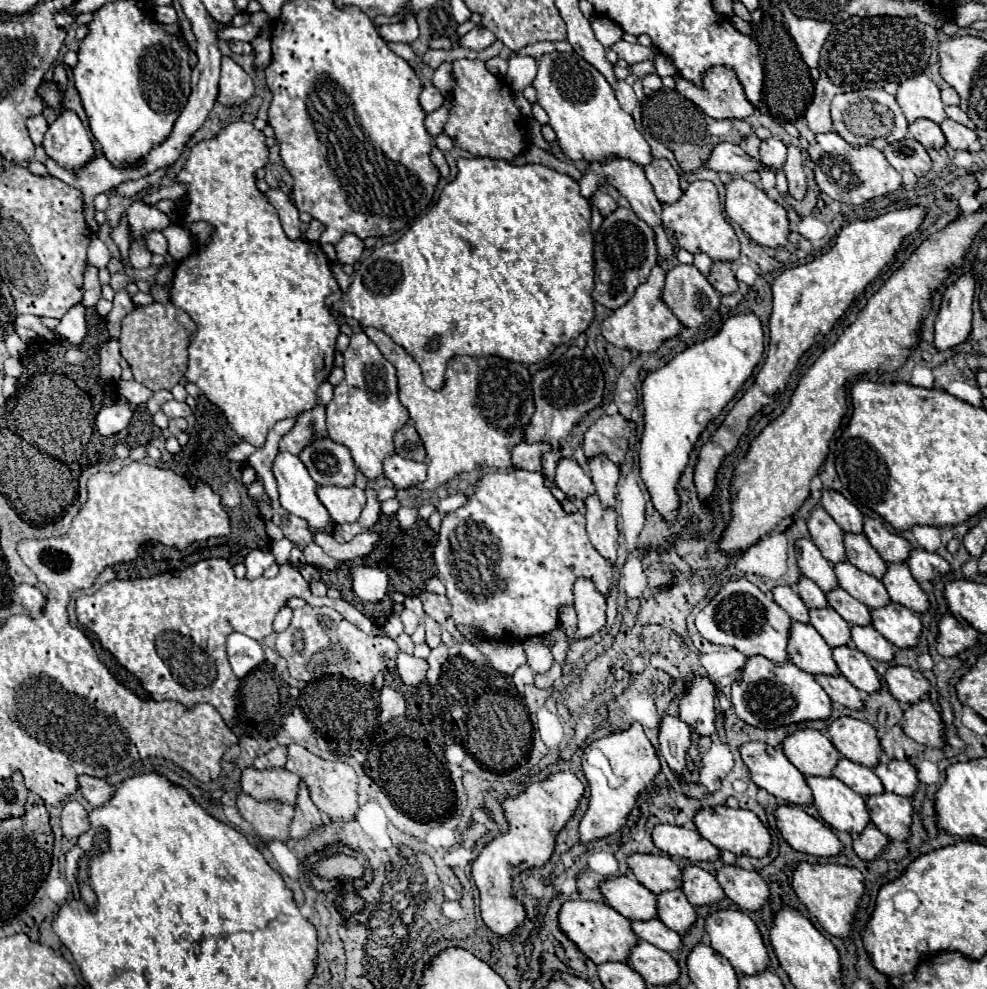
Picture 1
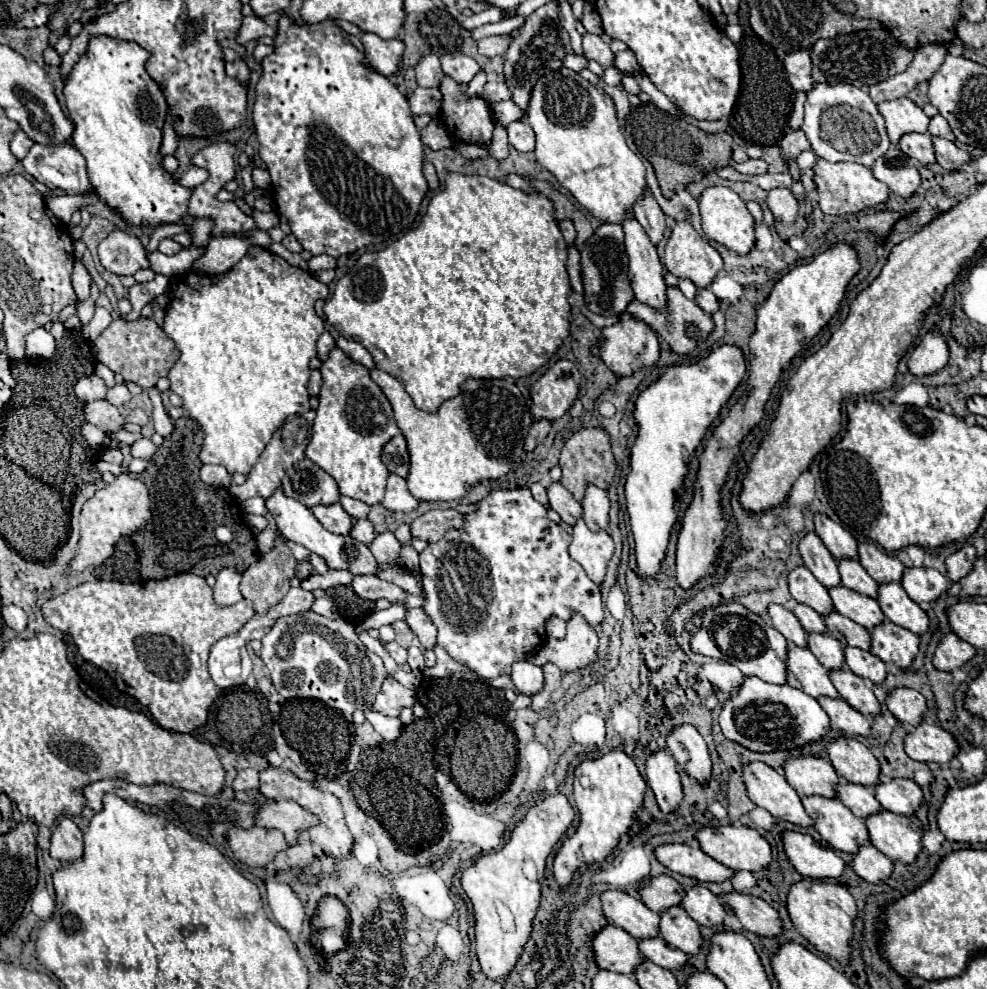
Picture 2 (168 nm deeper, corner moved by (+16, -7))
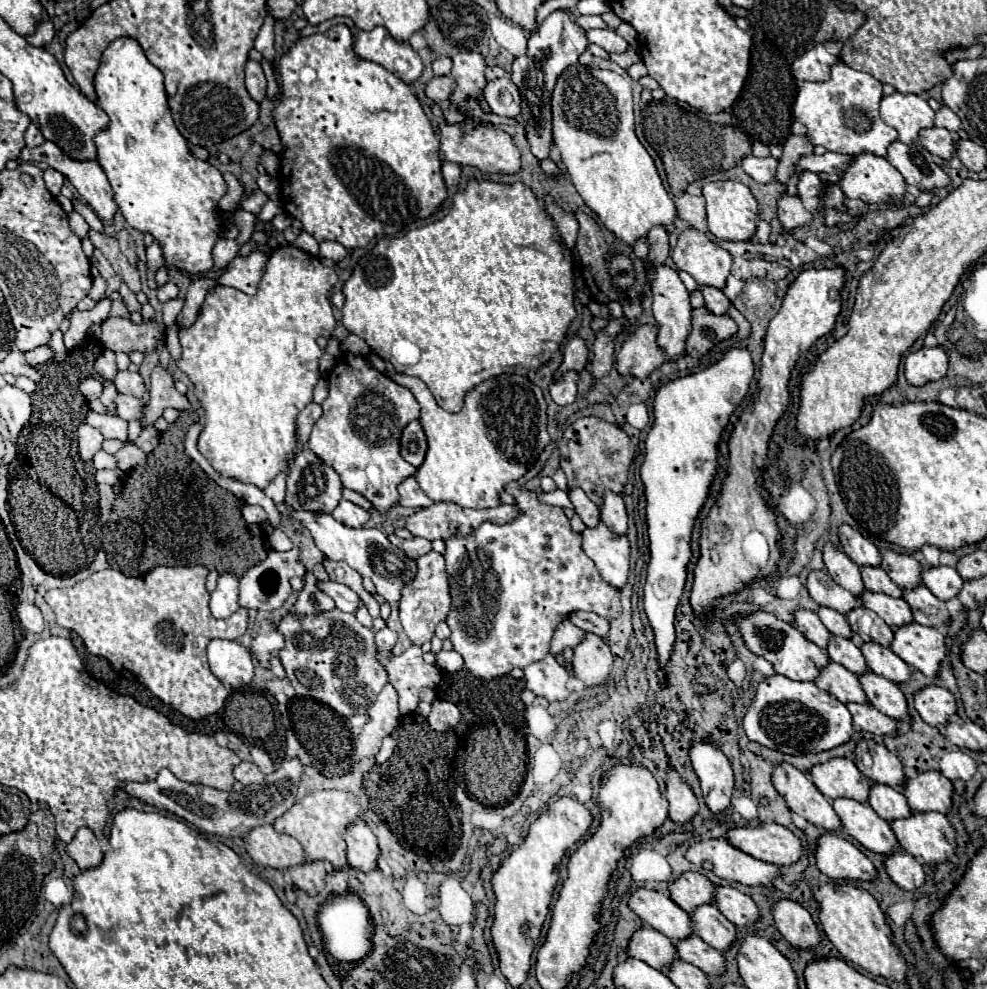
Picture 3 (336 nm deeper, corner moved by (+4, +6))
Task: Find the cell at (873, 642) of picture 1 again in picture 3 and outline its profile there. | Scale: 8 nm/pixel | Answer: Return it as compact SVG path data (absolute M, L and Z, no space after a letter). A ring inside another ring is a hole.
M870 641L870 643L862 645L862 655L864 655L870 671L874 671L894 683L902 683L902 681L910 679L910 667L890 647L882 647L882 645Z

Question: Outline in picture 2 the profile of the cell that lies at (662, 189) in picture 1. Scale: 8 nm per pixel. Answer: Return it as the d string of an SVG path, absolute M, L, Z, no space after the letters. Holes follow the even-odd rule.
M650 190L644 194L644 200L640 200L640 204L636 204L634 216L636 216L636 220L640 222L640 226L646 230L650 242L652 242L654 246L658 246L658 242L660 242L662 236L664 236L664 228L666 228L664 218L666 218L666 216L664 216L664 212L660 210L660 206L658 206L658 202L654 200L654 196L652 196Z

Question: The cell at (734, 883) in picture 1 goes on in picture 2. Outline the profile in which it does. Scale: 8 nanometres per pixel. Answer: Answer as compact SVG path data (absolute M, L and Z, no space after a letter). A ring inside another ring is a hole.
M730 892L722 896L726 904L734 910L738 920L748 932L754 932L756 936L778 936L782 932L782 920L776 908L772 908L762 898L754 898L740 892Z

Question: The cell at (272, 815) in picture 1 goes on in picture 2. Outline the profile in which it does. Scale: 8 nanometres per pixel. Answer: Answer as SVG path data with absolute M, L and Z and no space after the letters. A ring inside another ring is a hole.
M252 826L250 830L232 828L232 832L228 832L228 844L234 858L250 868L266 868L278 852L288 848L280 832L258 826Z

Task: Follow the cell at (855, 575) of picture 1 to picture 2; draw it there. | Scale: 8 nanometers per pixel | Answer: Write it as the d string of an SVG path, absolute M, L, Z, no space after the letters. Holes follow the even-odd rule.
M844 586L830 588L830 598L836 606L836 612L840 612L842 616L848 616L850 620L858 622L860 626L868 630L872 630L886 618L874 598L860 596L858 592L852 592L850 588L844 588Z

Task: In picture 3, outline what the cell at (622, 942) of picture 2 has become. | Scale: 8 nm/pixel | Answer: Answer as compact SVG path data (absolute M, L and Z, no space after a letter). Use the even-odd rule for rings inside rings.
M642 925L630 937L628 955L634 959L640 959L640 961L648 963L650 967L664 973L668 969L668 965L676 959L676 949L674 949L672 939L664 937L650 925Z

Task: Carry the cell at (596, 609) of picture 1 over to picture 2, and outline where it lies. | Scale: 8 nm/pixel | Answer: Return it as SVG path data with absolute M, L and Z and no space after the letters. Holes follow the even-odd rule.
M572 616L568 622L568 634L564 640L546 640L540 648L536 648L536 656L528 656L528 662L544 666L546 662L554 662L562 672L576 672L598 660L598 636L590 624L584 624L582 616Z

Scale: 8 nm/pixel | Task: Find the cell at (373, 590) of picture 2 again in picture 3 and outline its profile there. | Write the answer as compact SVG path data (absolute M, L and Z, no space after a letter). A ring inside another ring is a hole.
M430 551L416 561L418 571L412 579L412 583L404 585L402 597L400 597L400 621L406 631L406 635L412 639L414 645L422 645L434 637L434 629L440 621L446 619L450 611L450 591L448 591L448 579L444 569L444 557L436 551Z

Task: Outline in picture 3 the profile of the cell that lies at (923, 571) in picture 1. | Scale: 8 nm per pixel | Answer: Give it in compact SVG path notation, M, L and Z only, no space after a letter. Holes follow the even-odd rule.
M936 565L930 569L922 569L922 583L942 601L948 601L958 595L962 587L962 577L954 567Z

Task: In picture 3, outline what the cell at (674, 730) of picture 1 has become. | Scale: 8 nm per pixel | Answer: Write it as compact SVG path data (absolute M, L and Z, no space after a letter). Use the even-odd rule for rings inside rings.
M668 767L666 773L666 799L670 803L668 817L676 823L686 823L698 811L696 795L692 793L686 779L674 767Z

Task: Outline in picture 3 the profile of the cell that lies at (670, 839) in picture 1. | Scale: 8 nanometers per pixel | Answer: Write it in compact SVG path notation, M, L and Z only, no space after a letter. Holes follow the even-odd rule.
M708 839L688 847L686 859L698 867L710 865L712 873L744 885L770 885L780 875L778 865L754 859L748 853L732 847L726 839Z

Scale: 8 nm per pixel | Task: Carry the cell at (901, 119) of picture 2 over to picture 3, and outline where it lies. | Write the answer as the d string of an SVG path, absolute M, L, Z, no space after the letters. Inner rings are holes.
M894 93L884 97L880 103L882 119L898 131L902 143L912 143L918 137L918 131L934 125L934 111L928 101L914 93Z

